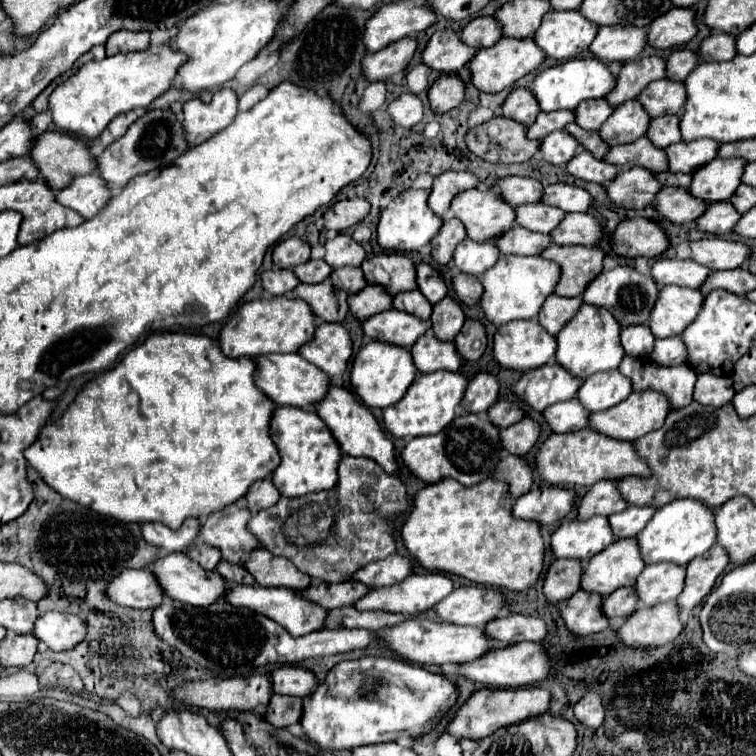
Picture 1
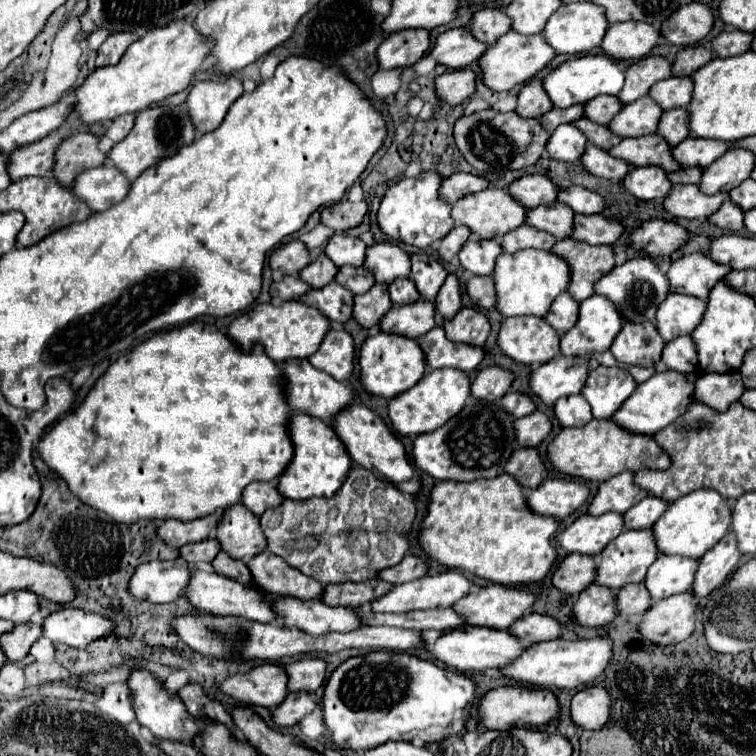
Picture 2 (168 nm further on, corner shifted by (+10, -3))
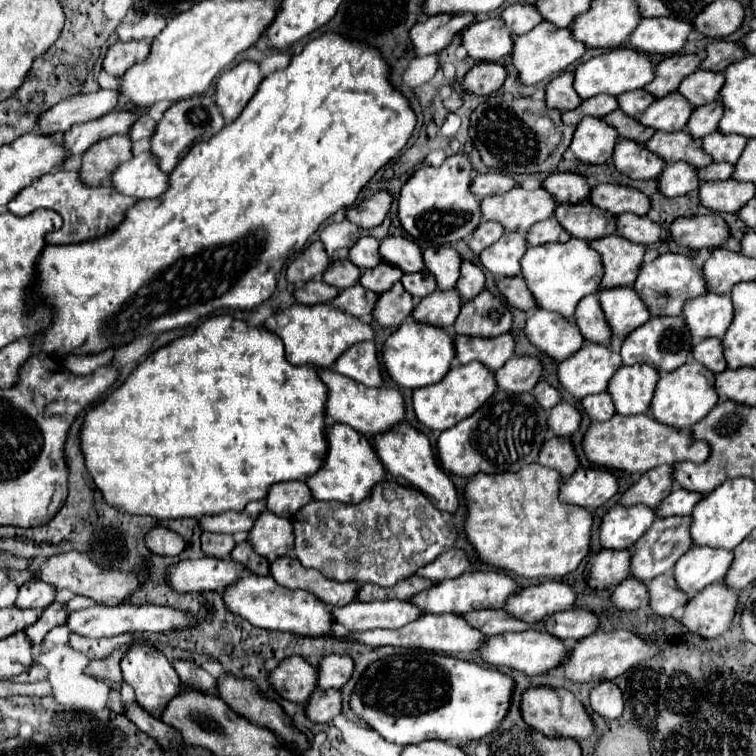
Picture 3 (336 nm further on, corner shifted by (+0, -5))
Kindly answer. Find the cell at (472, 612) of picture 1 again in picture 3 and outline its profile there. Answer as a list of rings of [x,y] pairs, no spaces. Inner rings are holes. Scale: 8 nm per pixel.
[[[544,581],[534,587],[524,587],[508,599],[504,609],[522,621],[540,621],[550,613],[574,609],[576,593],[564,581]]]

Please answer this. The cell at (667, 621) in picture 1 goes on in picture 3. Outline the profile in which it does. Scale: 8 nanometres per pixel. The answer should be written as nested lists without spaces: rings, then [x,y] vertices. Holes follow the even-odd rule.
[[[714,583],[688,601],[686,613],[680,617],[680,621],[686,625],[688,633],[714,639],[730,629],[736,613],[738,591],[730,589],[726,583]]]

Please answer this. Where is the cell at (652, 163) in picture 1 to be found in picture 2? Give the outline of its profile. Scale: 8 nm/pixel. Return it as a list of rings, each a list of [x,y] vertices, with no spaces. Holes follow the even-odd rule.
[[[646,135],[646,137],[628,137],[622,139],[616,147],[610,149],[610,153],[616,159],[622,161],[640,161],[640,163],[630,163],[632,167],[646,167],[646,165],[654,165],[660,167],[664,171],[678,171],[678,163],[674,163],[672,155],[670,155],[670,147],[668,143],[664,143],[664,139],[660,139],[658,135]]]

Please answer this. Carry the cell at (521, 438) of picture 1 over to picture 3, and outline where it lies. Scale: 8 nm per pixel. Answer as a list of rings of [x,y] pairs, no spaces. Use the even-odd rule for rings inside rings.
[[[566,401],[558,403],[550,411],[550,429],[560,437],[570,437],[574,431],[578,431],[580,423],[582,423],[582,413]]]

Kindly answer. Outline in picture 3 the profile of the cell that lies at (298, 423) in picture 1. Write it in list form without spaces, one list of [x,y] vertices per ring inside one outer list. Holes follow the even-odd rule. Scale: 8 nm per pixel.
[[[334,423],[328,431],[328,457],[318,473],[306,479],[314,499],[320,501],[342,501],[342,503],[360,503],[370,497],[378,481],[386,481],[386,469],[380,463],[372,439],[354,431],[350,425]]]

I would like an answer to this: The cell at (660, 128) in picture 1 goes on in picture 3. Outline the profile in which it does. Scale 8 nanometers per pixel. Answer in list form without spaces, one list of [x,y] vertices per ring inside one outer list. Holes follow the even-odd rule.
[[[720,101],[702,105],[694,111],[694,117],[690,117],[690,125],[686,125],[686,129],[692,133],[694,139],[700,141],[718,129],[718,121],[722,119],[722,113],[724,113],[724,105]]]

